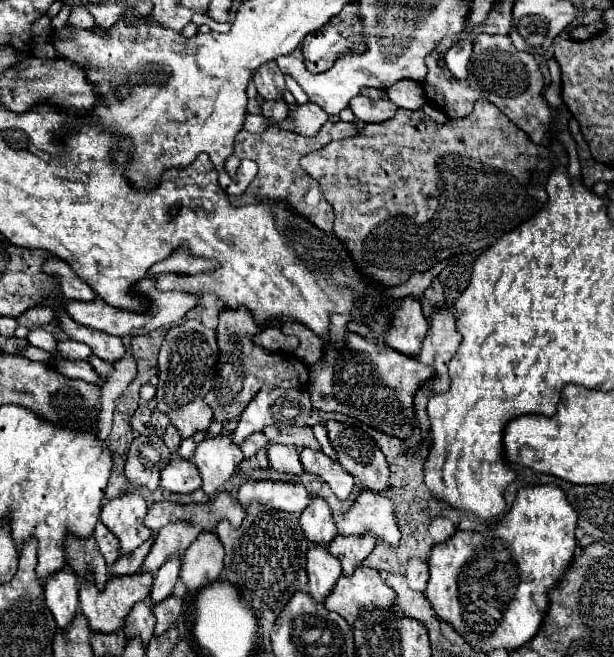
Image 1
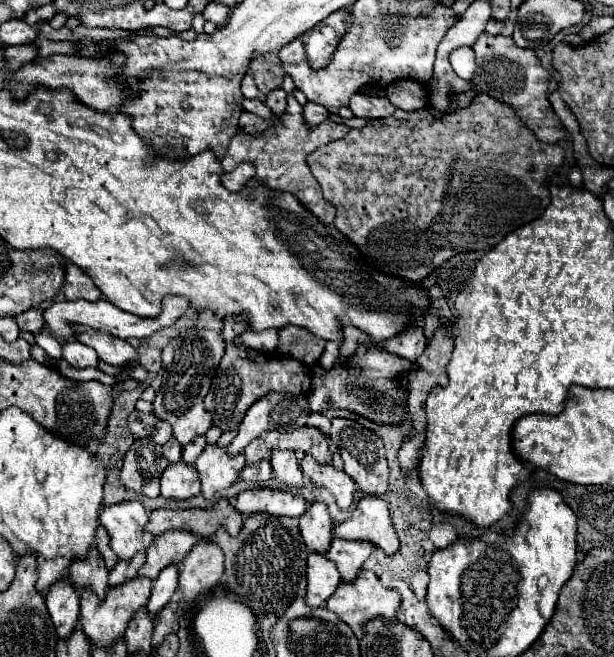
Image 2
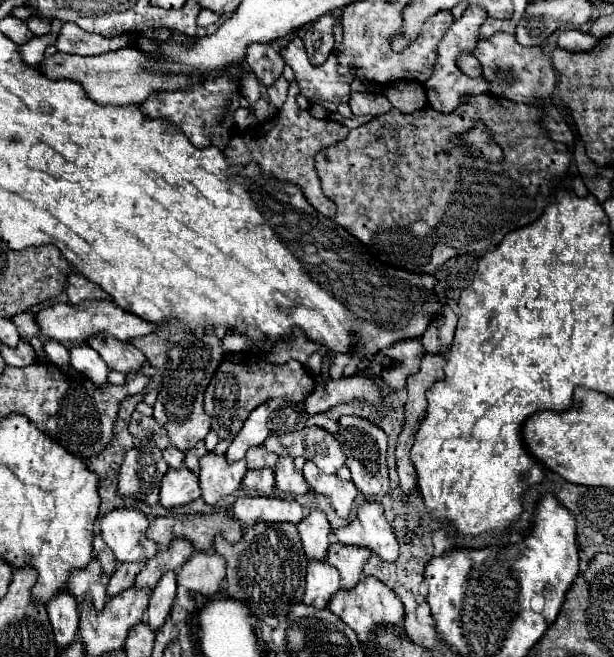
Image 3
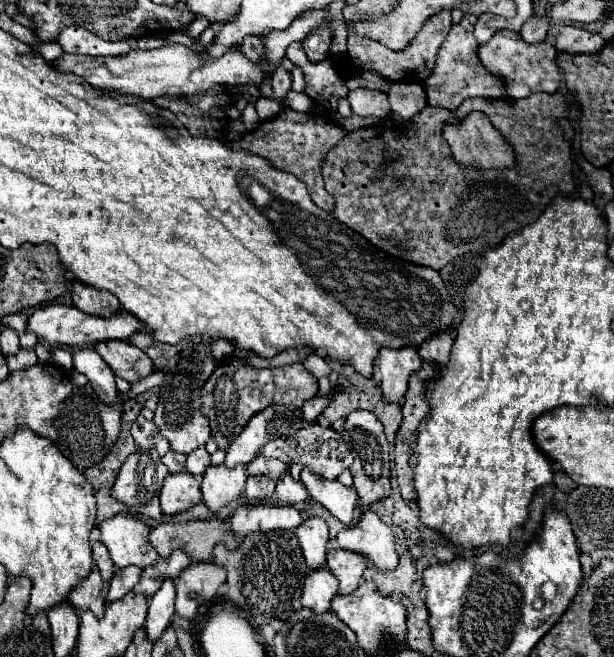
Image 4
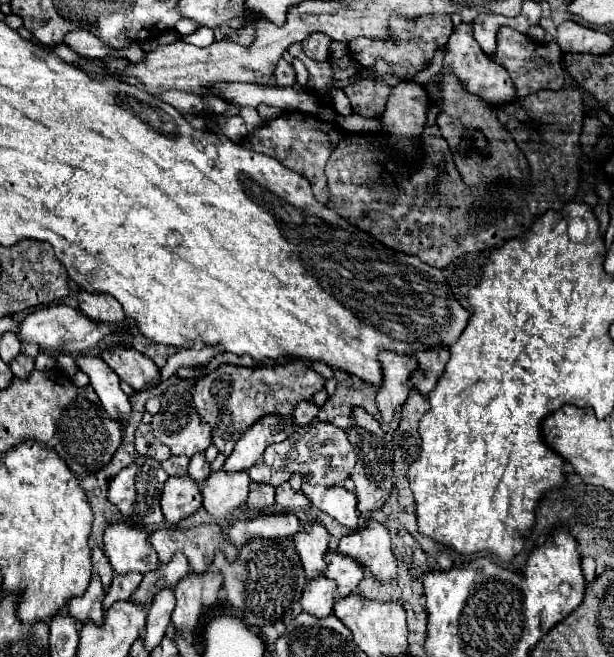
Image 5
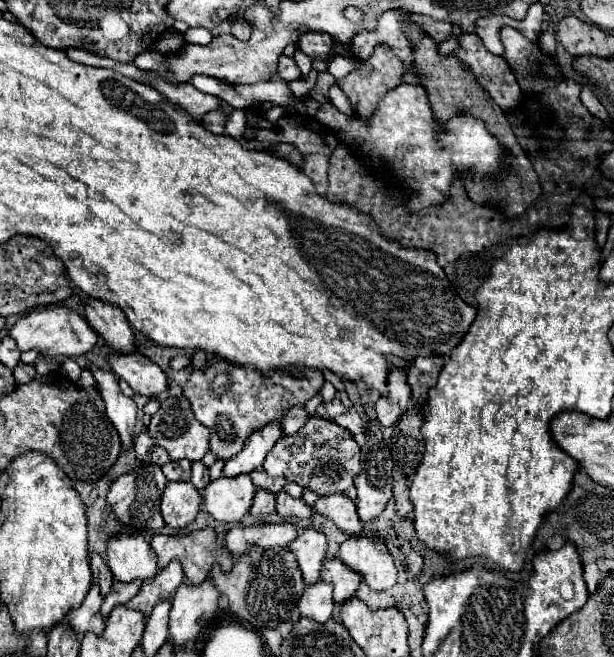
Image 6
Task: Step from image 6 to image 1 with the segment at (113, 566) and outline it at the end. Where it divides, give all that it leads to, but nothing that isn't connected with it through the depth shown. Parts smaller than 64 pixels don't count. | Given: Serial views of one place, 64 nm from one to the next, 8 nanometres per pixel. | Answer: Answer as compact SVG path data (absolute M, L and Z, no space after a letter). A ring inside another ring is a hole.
M126 492L104 502L100 520L120 540L120 554L134 552L152 536L152 532L144 526L146 512L148 506L136 492Z

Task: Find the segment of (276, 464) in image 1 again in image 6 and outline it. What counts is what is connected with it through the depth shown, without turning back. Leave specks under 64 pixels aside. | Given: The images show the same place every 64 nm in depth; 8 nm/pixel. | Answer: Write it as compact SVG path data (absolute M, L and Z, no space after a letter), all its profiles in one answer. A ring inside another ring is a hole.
M284 490L276 496L276 512L284 520L312 520L312 510L304 500L290 498Z

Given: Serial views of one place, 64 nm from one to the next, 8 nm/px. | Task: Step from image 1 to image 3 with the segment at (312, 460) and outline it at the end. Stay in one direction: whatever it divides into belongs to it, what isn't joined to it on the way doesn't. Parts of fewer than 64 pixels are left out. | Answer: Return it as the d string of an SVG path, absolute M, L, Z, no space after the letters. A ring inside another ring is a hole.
M312 462L304 464L304 480L308 482L308 486L316 492L322 494L330 500L332 508L336 510L336 514L340 518L346 518L352 510L352 502L358 494L358 490L354 488L352 482L342 482L336 474L324 474L320 472Z

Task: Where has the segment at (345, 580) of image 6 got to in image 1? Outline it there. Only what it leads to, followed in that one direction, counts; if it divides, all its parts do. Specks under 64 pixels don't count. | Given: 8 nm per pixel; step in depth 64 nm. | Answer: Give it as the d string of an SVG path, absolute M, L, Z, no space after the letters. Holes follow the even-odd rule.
M338 534L330 542L328 552L340 560L344 576L352 576L354 570L370 556L374 546L376 546L376 538L370 534L364 534L364 536L340 536Z

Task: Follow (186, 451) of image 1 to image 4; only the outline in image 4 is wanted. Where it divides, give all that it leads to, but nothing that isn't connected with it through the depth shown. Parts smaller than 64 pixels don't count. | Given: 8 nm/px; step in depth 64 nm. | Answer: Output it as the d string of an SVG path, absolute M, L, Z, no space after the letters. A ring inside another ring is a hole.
M204 446L196 448L194 452L188 454L188 460L186 460L186 470L190 474L194 474L196 478L202 478L202 472L206 472L206 468L210 466L210 454L206 452Z

